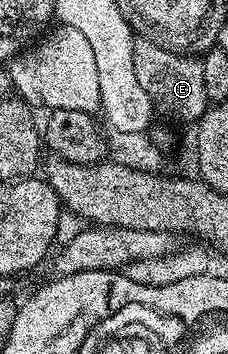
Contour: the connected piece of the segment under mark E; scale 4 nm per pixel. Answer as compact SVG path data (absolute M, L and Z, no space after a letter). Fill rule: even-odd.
M142 38L136 39L133 46L133 70L137 73L137 83L145 94L149 94L152 109L171 120L198 122L207 111L209 101L205 94L205 78L201 74L202 65L202 59L194 55L170 52Z

